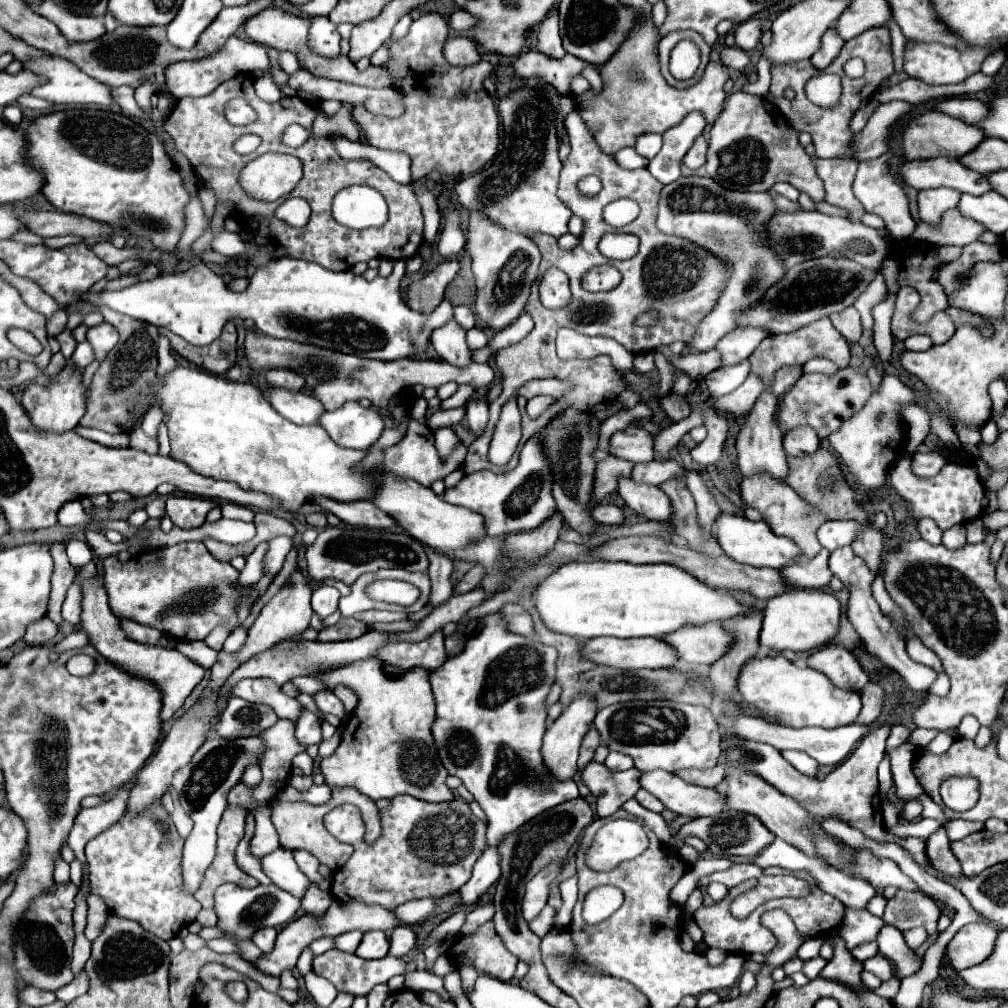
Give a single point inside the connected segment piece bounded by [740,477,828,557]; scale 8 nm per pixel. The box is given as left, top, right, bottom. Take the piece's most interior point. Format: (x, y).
(787, 514)

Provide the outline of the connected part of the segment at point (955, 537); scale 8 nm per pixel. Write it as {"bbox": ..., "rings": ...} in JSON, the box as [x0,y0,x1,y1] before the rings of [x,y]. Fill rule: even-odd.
{"bbox":[942,525,968,549],"rings":[[[954,525],[954,527],[950,527],[948,531],[944,531],[942,543],[944,543],[944,547],[948,547],[948,549],[962,549],[962,547],[968,543],[968,541],[966,541],[966,527],[964,527],[964,525]]]}

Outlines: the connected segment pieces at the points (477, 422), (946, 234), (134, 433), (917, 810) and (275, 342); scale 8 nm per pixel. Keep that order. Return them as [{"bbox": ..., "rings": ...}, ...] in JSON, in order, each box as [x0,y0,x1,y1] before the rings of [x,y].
[{"bbox":[466,399,488,435],"rings":[[[470,399],[466,403],[466,419],[472,433],[480,435],[488,421],[488,401],[486,399]]]},{"bbox":[912,209,986,247],"rings":[[[958,209],[952,213],[944,213],[944,221],[940,229],[928,229],[922,221],[918,223],[916,231],[912,233],[914,241],[930,243],[930,245],[958,245],[964,247],[972,241],[978,241],[986,227],[970,217],[964,217]]]},{"bbox":[130,426,159,454],"rings":[[[137,426],[131,430],[130,446],[134,449],[146,451],[150,454],[157,454],[159,451],[159,444],[156,438],[152,438],[146,435],[140,426]]]},{"bbox":[902,799,922,821],"rings":[[[912,799],[912,801],[908,801],[904,805],[904,811],[902,813],[904,813],[904,819],[906,821],[912,821],[912,819],[916,819],[922,813],[922,803],[918,799]]]},{"bbox":[246,327,496,411],"rings":[[[256,327],[246,331],[246,361],[252,371],[264,373],[268,369],[290,369],[300,373],[306,379],[306,389],[322,401],[328,411],[340,409],[346,401],[360,401],[370,399],[374,407],[386,407],[388,401],[398,395],[404,387],[424,385],[424,387],[440,387],[448,381],[458,385],[472,385],[474,389],[486,389],[494,383],[496,371],[488,363],[472,363],[464,369],[456,369],[446,361],[432,361],[432,359],[404,359],[404,361],[372,361],[356,355],[338,353],[332,349],[298,343],[290,339],[276,339],[260,333]]]}]

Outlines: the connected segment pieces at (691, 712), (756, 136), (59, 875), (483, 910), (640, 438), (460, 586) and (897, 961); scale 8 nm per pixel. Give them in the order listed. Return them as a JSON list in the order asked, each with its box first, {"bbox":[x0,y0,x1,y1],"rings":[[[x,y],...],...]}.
[{"bbox":[594,701,722,771],"rings":[[[626,701],[598,711],[594,727],[610,751],[620,751],[634,759],[640,771],[678,771],[678,769],[712,769],[722,753],[722,733],[708,707],[674,703],[674,701]]]},{"bbox":[706,91,826,201],"rings":[[[744,91],[728,95],[720,117],[712,125],[706,173],[714,181],[720,181],[724,189],[768,191],[774,183],[786,181],[808,193],[814,201],[824,201],[826,197],[824,185],[812,165],[812,157],[800,145],[798,133],[786,123],[770,101]]]},{"bbox":[54,857,70,881],"rings":[[[62,857],[54,861],[54,881],[70,881],[70,867]]]},{"bbox":[460,903,494,935],"rings":[[[492,903],[478,907],[478,909],[474,909],[474,911],[470,911],[470,913],[468,913],[468,917],[466,917],[466,923],[462,925],[460,933],[462,933],[462,935],[468,935],[468,933],[476,931],[476,927],[480,927],[482,923],[490,921],[492,917],[494,917],[494,905],[492,905]]]},{"bbox":[610,425,658,463],"rings":[[[628,425],[626,429],[610,437],[610,453],[632,463],[648,463],[652,459],[658,459],[654,451],[654,435],[636,425]]]},{"bbox":[454,565,484,595],"rings":[[[474,565],[454,587],[454,593],[456,595],[462,595],[462,593],[468,593],[472,589],[476,589],[480,583],[482,583],[482,575],[484,575],[484,569],[482,565]]]},{"bbox":[876,925,922,979],"rings":[[[884,925],[880,929],[876,941],[878,941],[880,953],[898,967],[898,977],[900,979],[916,973],[922,967],[922,957],[908,949],[900,929],[896,929],[892,925]]]}]

